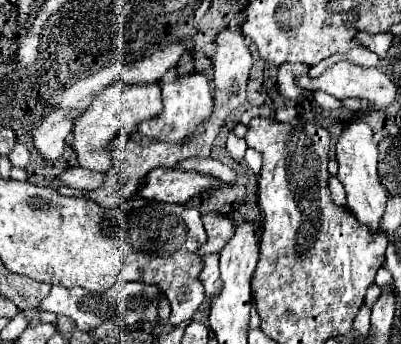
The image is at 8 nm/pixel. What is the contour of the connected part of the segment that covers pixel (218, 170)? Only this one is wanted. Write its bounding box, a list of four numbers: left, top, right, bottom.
[176,158,238,184]

